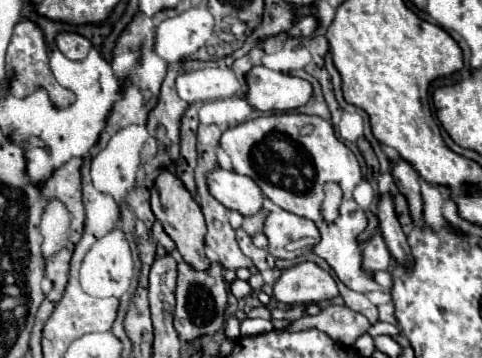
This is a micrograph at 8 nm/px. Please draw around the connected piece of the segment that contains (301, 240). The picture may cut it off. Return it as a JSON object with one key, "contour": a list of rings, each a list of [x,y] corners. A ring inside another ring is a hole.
{"contour":[[[285,210],[271,212],[263,232],[269,238],[269,252],[275,258],[297,258],[321,240],[315,222]]]}

